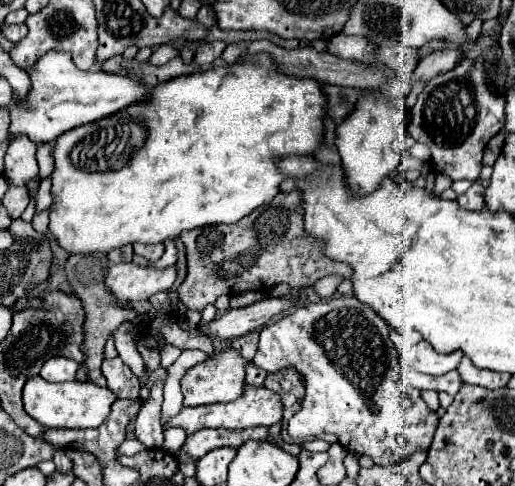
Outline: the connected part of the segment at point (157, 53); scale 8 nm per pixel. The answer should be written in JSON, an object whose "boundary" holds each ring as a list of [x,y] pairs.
{"boundary":[[[165,44],[165,46],[159,46],[159,48],[153,50],[149,62],[155,64],[155,66],[163,66],[163,64],[167,64],[171,58],[175,58],[175,56],[177,56],[177,50],[175,50],[171,44]]]}

